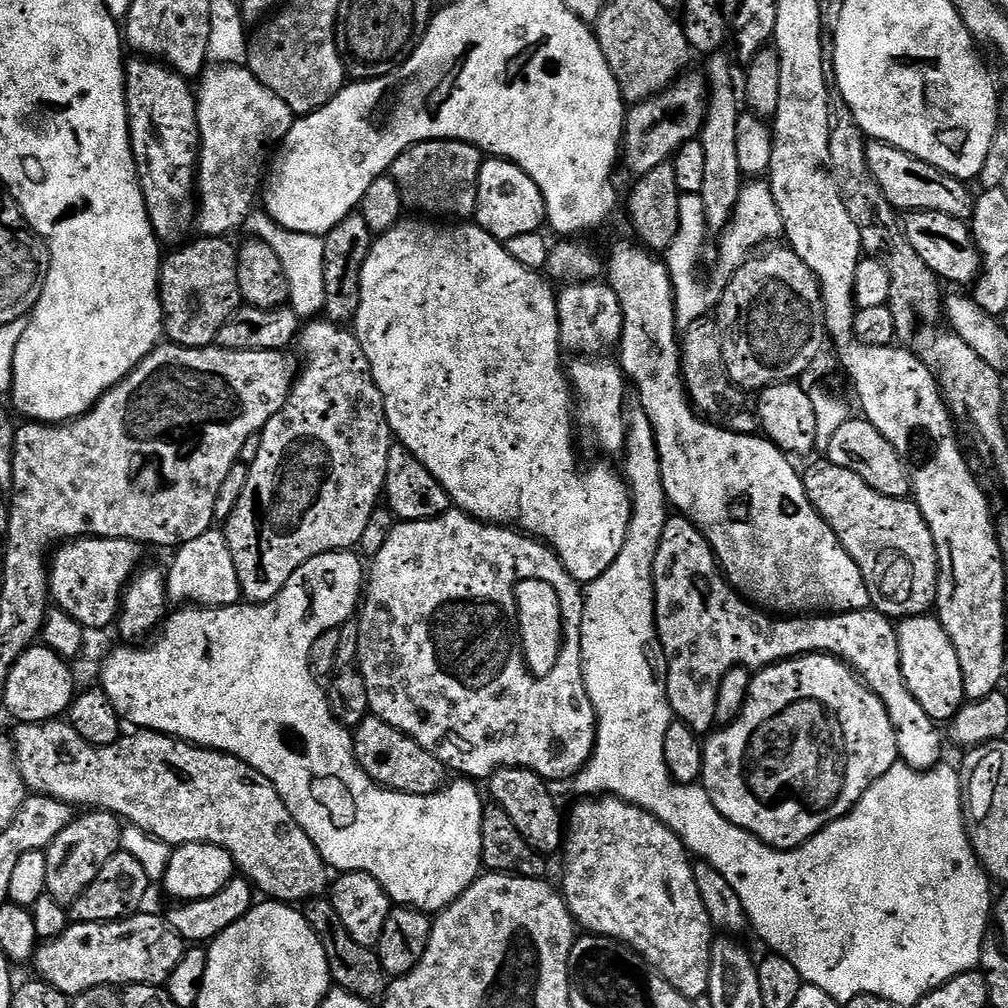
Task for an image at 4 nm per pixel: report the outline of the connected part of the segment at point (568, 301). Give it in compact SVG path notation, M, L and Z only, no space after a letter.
M589 282L586 284L569 284L559 289L556 298L558 310L558 330L560 342L572 354L584 358L596 358L617 347L620 336L624 333L622 306L618 302L618 294L607 282Z

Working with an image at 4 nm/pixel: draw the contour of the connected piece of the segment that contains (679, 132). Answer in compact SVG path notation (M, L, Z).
M681 75L676 83L663 88L657 96L635 101L625 111L622 168L632 178L645 176L654 166L669 163L684 144L697 139L704 129L708 85L703 75L688 75Z

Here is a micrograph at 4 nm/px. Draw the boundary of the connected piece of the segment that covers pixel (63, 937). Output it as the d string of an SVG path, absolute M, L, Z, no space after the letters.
M127 916L109 924L69 923L58 938L45 940L34 957L35 975L65 996L75 998L86 990L130 984L167 985L174 966L182 962L186 941L161 916Z

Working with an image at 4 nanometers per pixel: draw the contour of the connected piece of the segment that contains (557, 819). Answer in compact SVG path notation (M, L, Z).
M500 768L486 781L487 795L491 803L502 806L506 814L514 822L518 834L526 838L526 846L533 848L545 858L559 853L562 848L564 828L562 825L562 812L556 809L556 800L552 797L549 781L543 780L525 768Z

